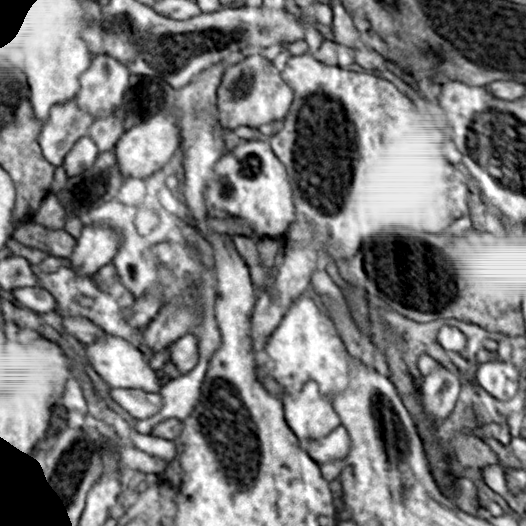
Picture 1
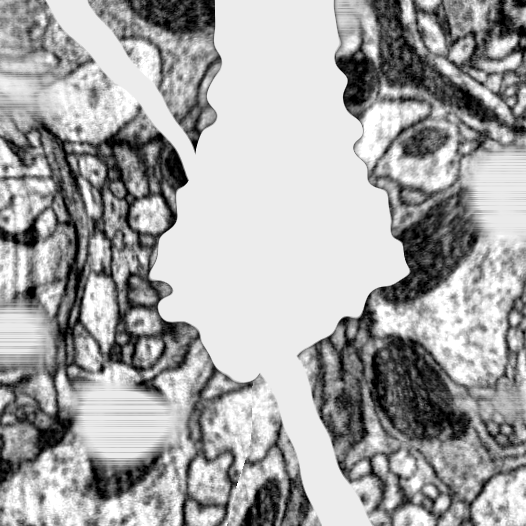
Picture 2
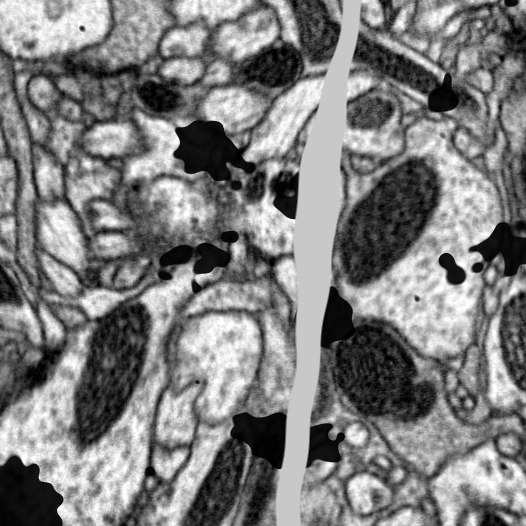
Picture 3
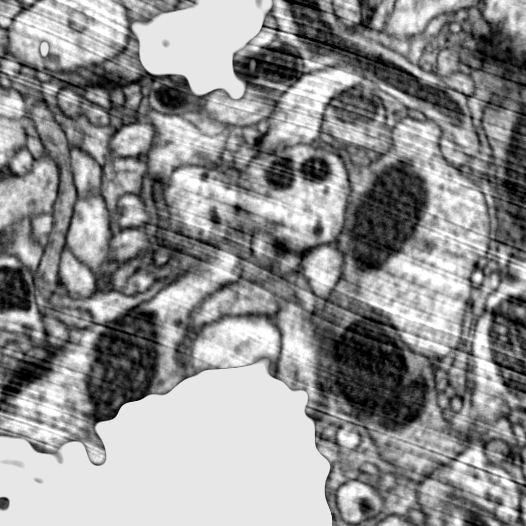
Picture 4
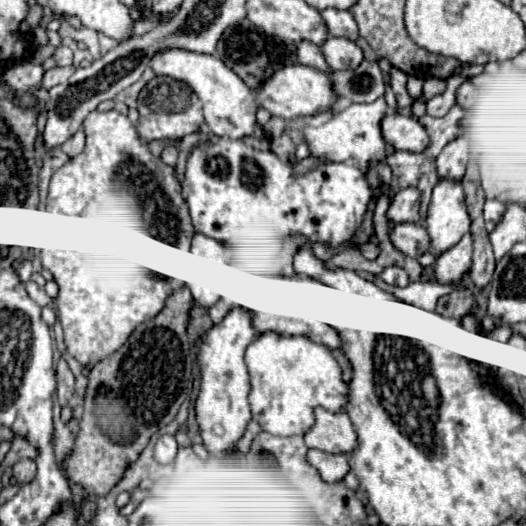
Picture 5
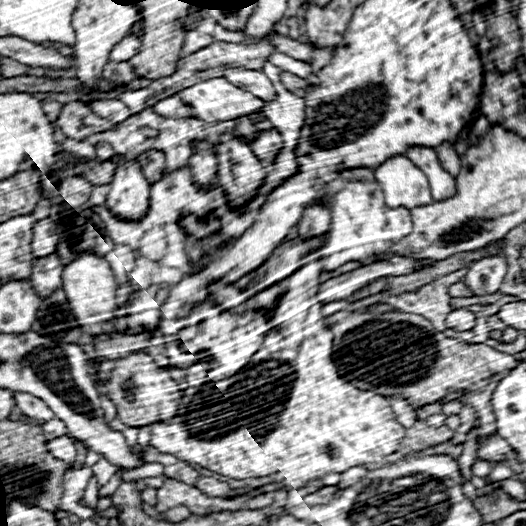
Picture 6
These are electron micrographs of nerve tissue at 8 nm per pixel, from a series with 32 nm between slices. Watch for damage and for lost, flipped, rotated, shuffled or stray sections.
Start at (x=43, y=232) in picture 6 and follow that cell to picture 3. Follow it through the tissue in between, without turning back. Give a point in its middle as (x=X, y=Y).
(x=184, y=71)

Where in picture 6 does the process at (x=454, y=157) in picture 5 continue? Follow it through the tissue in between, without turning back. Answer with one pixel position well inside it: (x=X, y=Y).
(x=171, y=107)

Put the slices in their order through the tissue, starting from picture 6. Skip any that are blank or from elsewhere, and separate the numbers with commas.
6, 1, 2, 3, 4, 5

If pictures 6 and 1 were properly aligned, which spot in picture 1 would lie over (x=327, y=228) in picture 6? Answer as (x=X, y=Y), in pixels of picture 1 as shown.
(x=281, y=318)

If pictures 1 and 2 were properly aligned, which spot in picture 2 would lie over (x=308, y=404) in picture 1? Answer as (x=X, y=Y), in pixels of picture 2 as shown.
(x=216, y=469)

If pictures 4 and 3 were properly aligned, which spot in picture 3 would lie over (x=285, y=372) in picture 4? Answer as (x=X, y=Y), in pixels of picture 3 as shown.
(x=268, y=368)

